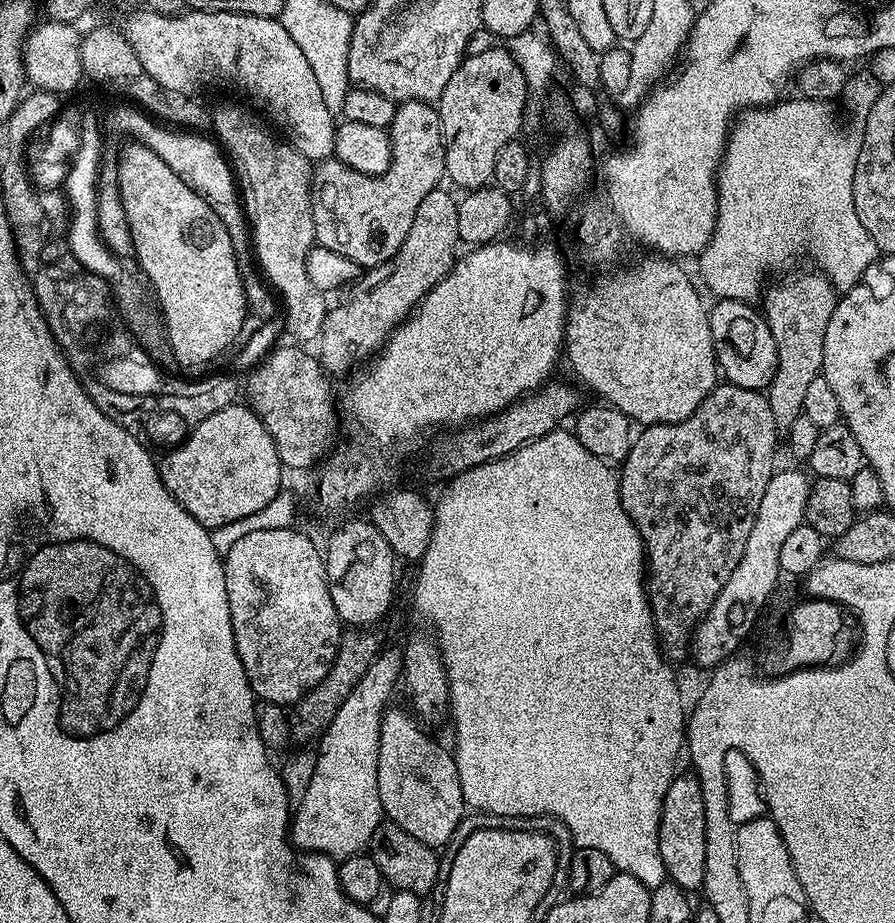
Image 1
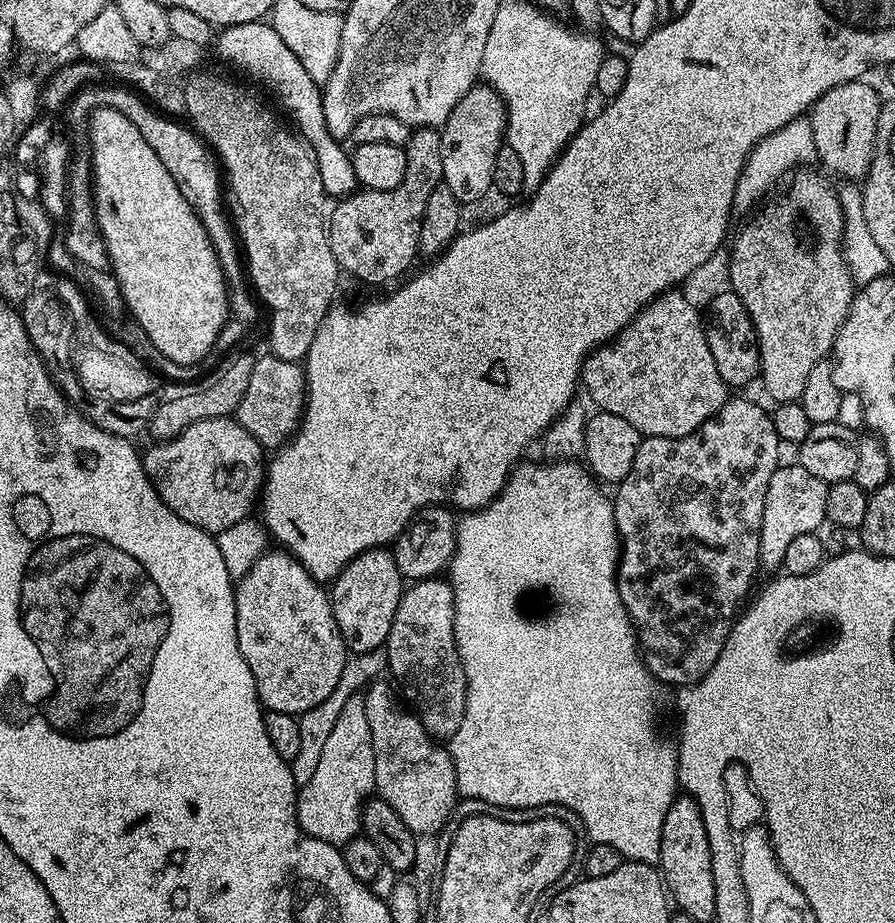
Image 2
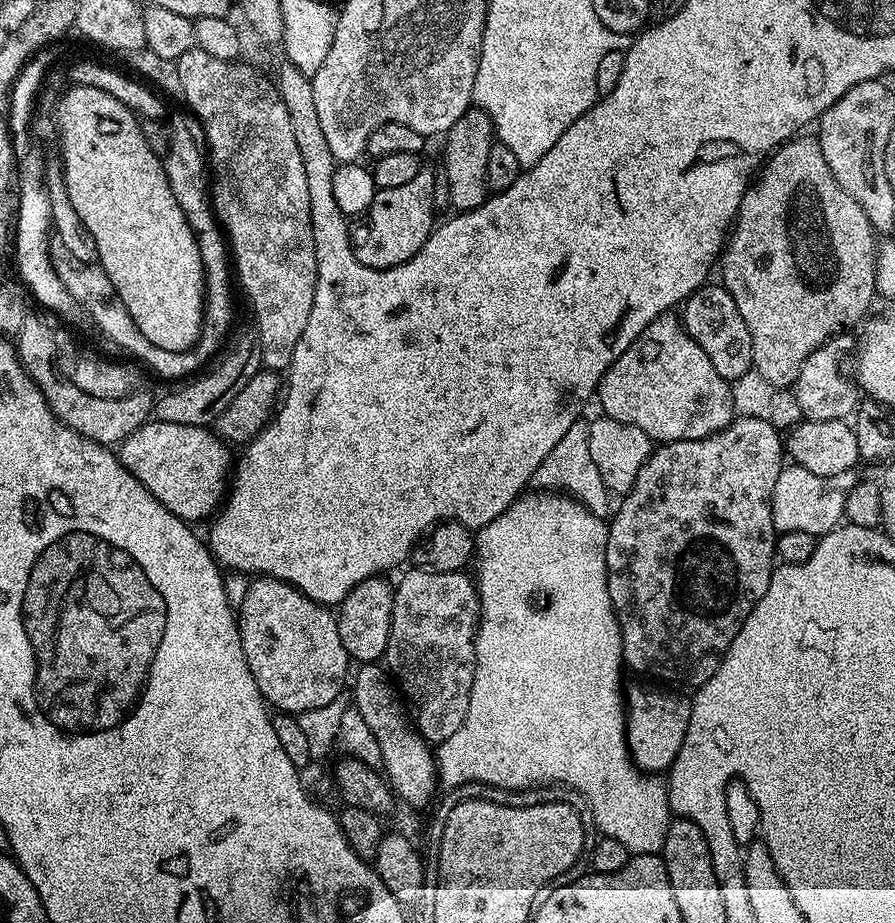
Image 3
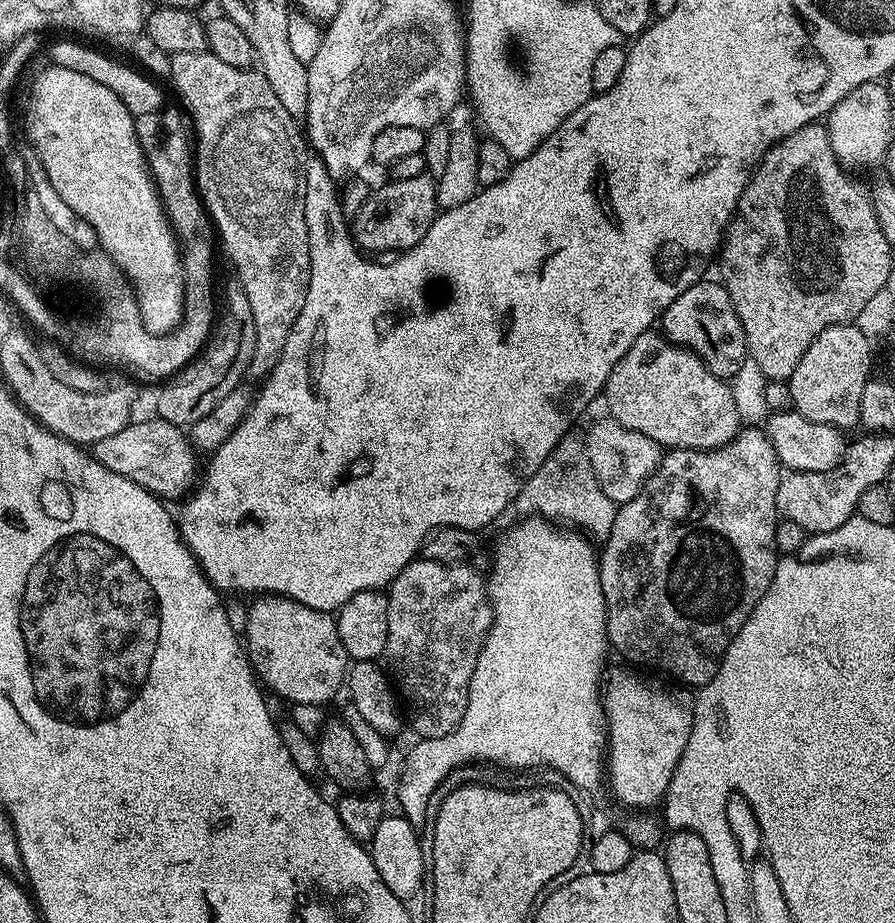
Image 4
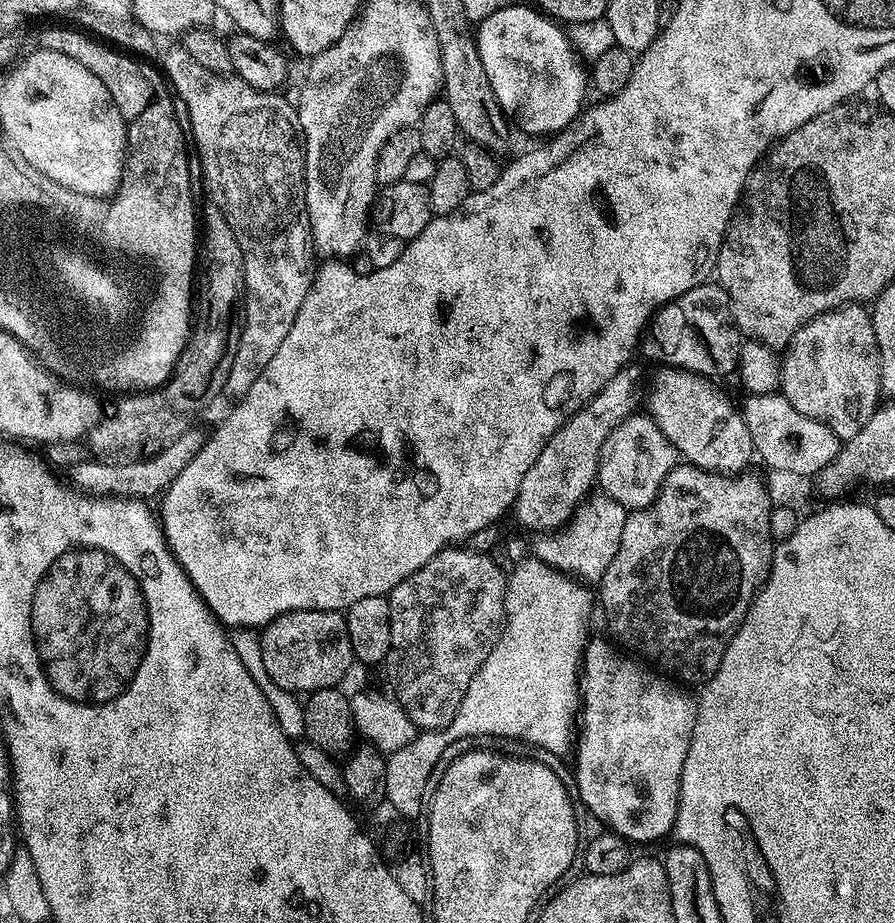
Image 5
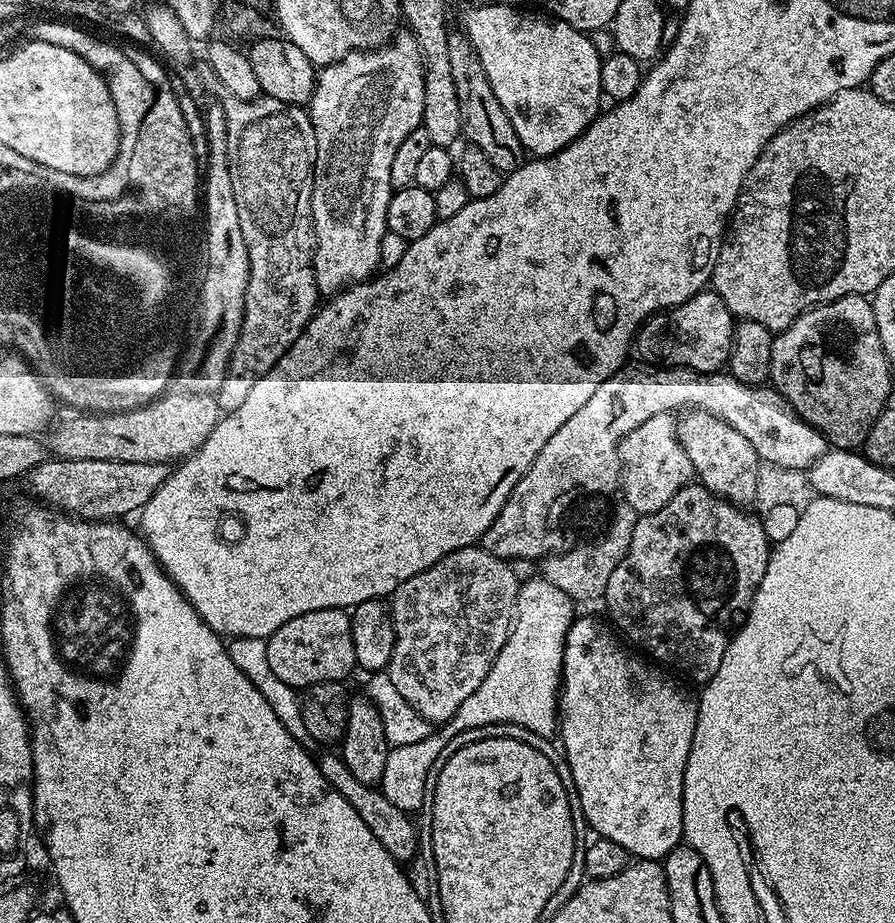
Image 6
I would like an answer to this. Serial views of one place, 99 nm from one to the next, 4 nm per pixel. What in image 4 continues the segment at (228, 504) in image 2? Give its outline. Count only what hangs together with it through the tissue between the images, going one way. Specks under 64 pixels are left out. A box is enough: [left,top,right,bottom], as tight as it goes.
[90,418,198,497]

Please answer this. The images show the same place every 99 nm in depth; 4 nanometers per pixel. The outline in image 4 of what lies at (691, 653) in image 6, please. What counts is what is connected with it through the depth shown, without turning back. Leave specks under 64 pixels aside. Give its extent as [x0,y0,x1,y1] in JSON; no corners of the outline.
[598,427,782,686]

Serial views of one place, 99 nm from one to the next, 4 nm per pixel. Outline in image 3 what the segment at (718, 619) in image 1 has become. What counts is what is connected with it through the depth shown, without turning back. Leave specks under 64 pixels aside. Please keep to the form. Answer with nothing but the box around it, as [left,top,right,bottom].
[772,463,857,538]

